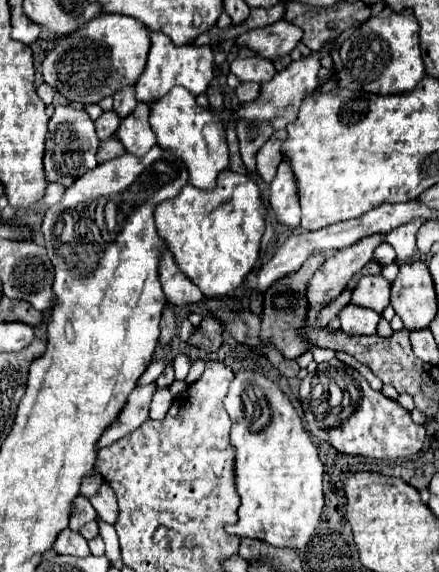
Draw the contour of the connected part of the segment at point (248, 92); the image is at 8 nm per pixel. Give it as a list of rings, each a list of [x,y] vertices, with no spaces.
[[[239,83],[235,89],[235,95],[239,97],[241,103],[247,103],[247,101],[255,99],[257,89],[259,89],[259,83]]]

